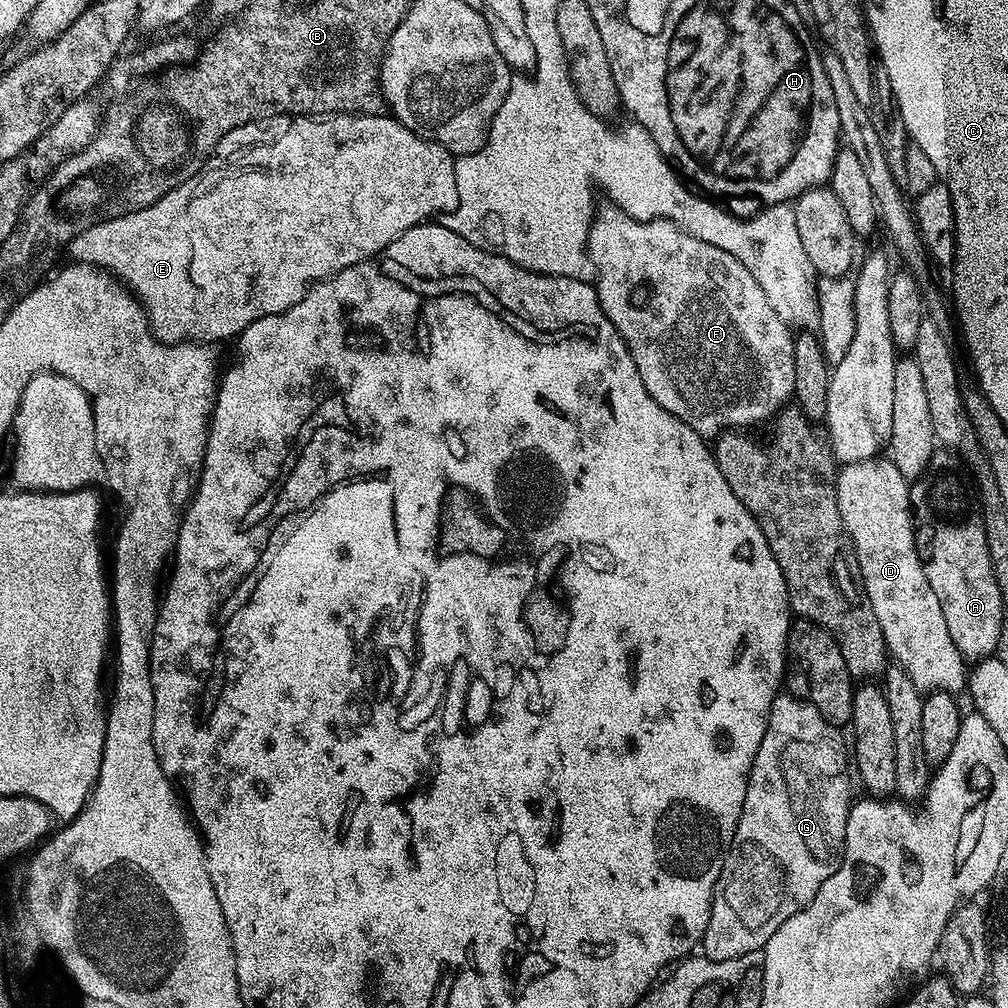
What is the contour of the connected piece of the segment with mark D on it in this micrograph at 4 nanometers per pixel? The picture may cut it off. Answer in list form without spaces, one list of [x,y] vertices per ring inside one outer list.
[[[873,458],[843,465],[834,483],[838,514],[842,514],[844,529],[852,540],[860,582],[870,598],[874,618],[882,626],[889,657],[910,674],[910,682],[920,692],[963,693],[966,661],[958,646],[954,646],[950,630],[946,630],[946,614],[938,606],[938,594],[926,582],[924,564],[916,549],[916,530],[912,527],[909,480],[891,458]]]

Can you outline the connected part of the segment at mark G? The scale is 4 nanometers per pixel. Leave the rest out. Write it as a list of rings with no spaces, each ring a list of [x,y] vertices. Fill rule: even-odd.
[[[778,694],[774,698],[766,726],[766,734],[762,738],[762,746],[758,746],[758,754],[754,758],[752,769],[748,775],[746,798],[742,802],[742,814],[738,818],[736,833],[730,847],[724,853],[724,859],[720,866],[720,876],[716,880],[716,889],[712,892],[712,913],[702,941],[703,955],[709,956],[711,960],[734,958],[742,954],[750,954],[750,950],[763,948],[774,934],[774,930],[778,930],[778,926],[782,926],[782,922],[786,922],[786,918],[802,911],[814,898],[814,894],[818,894],[822,882],[826,882],[826,878],[830,878],[830,874],[834,874],[834,870],[838,870],[838,866],[844,857],[848,809],[854,800],[854,795],[852,796],[854,784],[848,779],[850,748],[846,743],[845,733],[843,736],[840,732],[843,731],[837,725],[830,723],[813,704],[807,704],[806,701],[791,694]]]

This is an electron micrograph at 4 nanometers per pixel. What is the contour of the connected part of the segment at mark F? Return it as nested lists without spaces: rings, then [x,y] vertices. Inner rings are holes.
[[[618,206],[607,207],[601,207],[595,213],[588,235],[588,253],[596,266],[594,287],[604,313],[630,350],[634,366],[638,366],[638,374],[642,374],[642,382],[646,390],[650,390],[654,402],[670,410],[670,414],[686,422],[686,426],[705,438],[715,438],[725,430],[748,430],[751,429],[751,424],[760,424],[763,420],[771,421],[793,399],[794,332],[782,318],[778,318],[778,314],[774,314],[774,306],[770,306],[766,294],[762,294],[762,286],[754,282],[754,274],[750,274],[750,270],[746,270],[746,266],[742,266],[742,262],[738,262],[734,254],[726,254],[726,250],[718,250],[718,246],[694,238],[689,232],[680,229],[673,220],[635,220]]]

